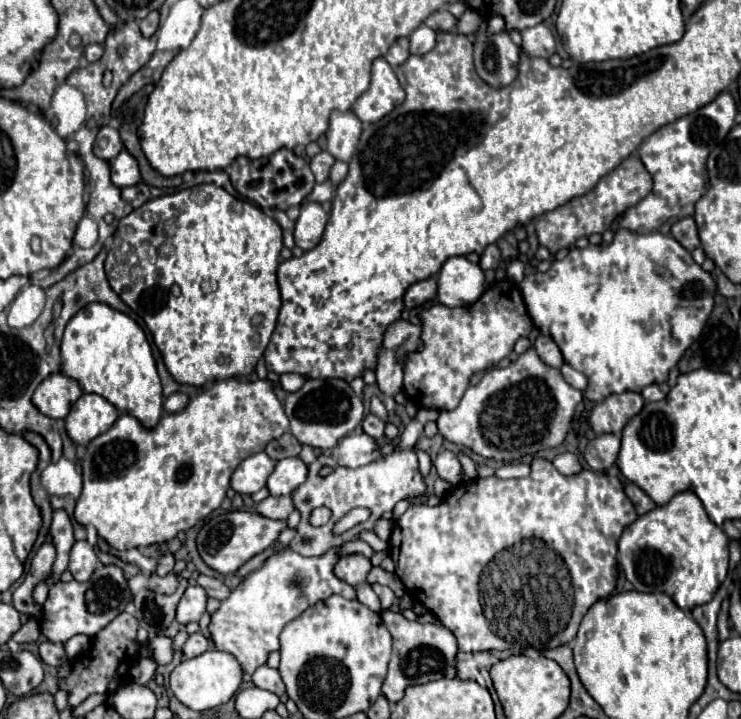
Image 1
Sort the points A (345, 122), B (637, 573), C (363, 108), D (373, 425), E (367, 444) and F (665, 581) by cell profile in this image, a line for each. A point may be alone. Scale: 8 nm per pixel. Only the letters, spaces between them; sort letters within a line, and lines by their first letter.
A
B F
C
D
E

